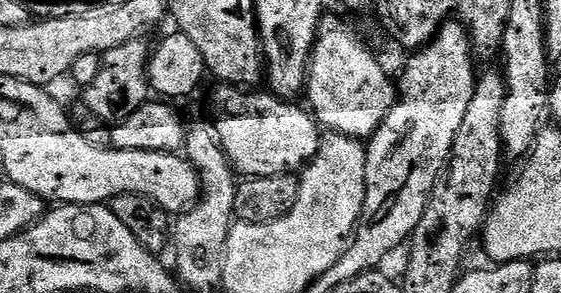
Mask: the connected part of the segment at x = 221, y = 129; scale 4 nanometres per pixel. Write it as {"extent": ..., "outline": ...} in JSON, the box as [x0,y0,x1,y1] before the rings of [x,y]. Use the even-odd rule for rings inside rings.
{"extent":[214,84,324,178],"outline":[[[227,84],[218,88],[222,89],[218,89],[214,93],[214,105],[218,108],[216,128],[228,159],[234,166],[235,174],[241,175],[243,178],[284,175],[285,173],[297,174],[313,161],[324,136],[313,112],[307,111],[305,108],[302,110],[300,106],[294,105],[298,103],[275,97],[269,91],[254,93],[258,91],[247,91],[245,88]]]}

